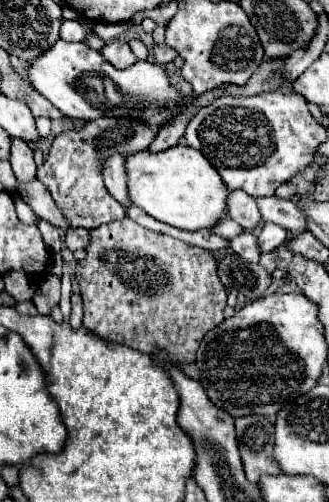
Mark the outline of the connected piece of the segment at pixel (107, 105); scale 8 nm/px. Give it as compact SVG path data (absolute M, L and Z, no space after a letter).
M62 39L32 61L30 83L70 119L94 121L98 117L132 117L156 129L170 123L180 109L196 97L194 93L184 95L180 85L170 81L164 65L156 65L154 61L136 61L136 65L128 69L116 69L100 51L88 47L84 41L66 43Z

